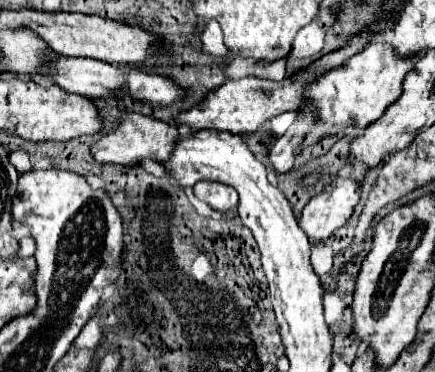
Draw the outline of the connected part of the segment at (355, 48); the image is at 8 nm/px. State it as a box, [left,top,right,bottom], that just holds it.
[176,28,376,134]

